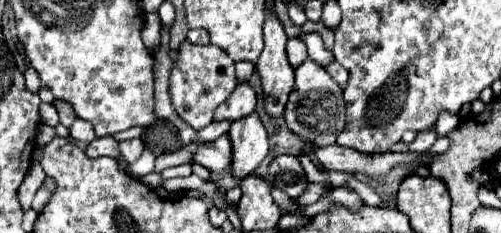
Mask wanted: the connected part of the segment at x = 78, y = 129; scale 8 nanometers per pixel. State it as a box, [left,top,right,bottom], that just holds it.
[71,118,97,142]

